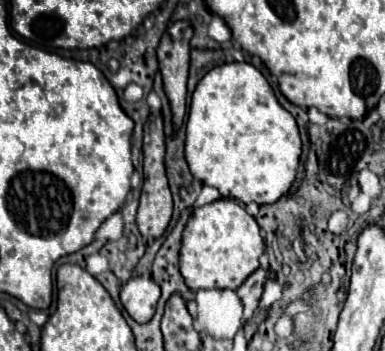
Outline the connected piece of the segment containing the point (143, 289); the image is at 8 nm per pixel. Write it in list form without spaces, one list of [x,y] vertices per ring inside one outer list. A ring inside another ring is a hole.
[[[150,276],[130,278],[120,290],[120,302],[124,310],[138,324],[144,324],[154,316],[158,298],[160,298],[160,286]]]

